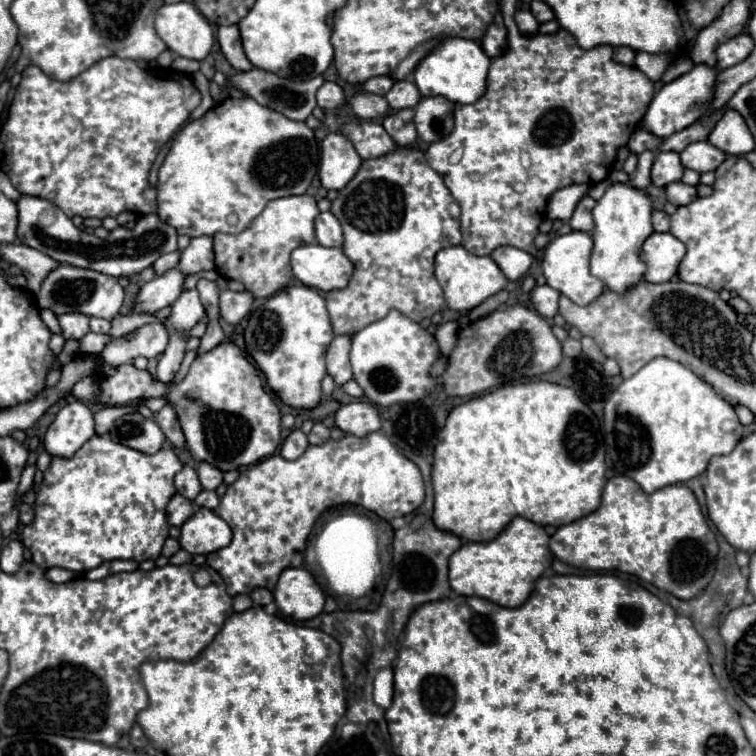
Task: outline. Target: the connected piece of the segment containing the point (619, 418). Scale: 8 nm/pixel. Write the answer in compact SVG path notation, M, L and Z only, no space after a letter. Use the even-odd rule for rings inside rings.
M665 357L649 361L613 391L603 421L613 471L639 483L645 493L701 475L711 457L731 453L743 435L735 409L691 369Z

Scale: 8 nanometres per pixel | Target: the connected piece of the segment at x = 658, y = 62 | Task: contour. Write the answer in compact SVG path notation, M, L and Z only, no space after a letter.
M637 53L635 59L635 67L639 71L643 71L653 83L661 79L663 71L667 69L667 65L671 63L669 55L651 55L651 53Z

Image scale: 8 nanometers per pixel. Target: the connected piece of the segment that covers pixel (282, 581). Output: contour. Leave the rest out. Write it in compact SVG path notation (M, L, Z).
M285 569L275 585L275 605L285 619L309 621L323 611L325 595L307 569Z

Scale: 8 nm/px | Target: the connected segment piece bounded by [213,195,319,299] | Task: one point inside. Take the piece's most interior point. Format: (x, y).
(259, 257)

